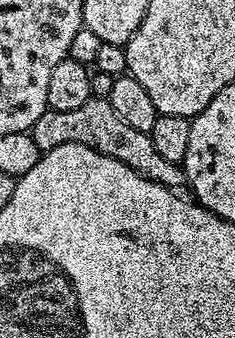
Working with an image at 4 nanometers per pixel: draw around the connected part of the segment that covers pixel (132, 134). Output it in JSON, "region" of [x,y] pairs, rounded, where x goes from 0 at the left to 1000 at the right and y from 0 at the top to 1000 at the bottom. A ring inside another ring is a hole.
{"region":[[[396,287],[379,299],[362,299],[362,311],[340,311],[332,322],[289,322],[281,334],[209,322],[174,346],[157,346],[157,358],[123,393],[140,405],[140,417],[157,417],[170,450],[243,441],[243,429],[340,423],[387,435],[413,453],[447,453],[447,464],[481,464],[498,476],[549,488],[549,500],[566,500],[634,536],[668,536],[732,559],[762,559],[762,550],[774,556],[787,541],[774,491],[668,456],[638,399],[583,393],[583,382],[532,370],[532,358],[515,358],[515,346],[498,346],[498,331],[481,325],[481,311],[464,311],[455,290]]]}

